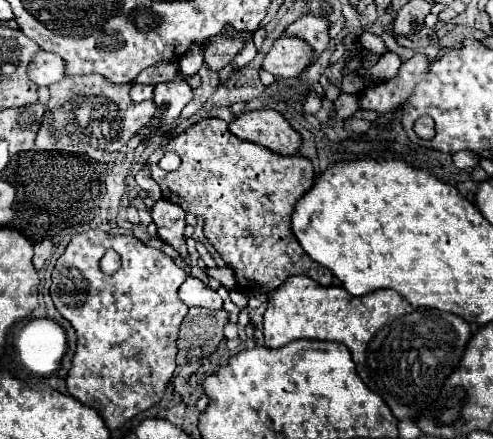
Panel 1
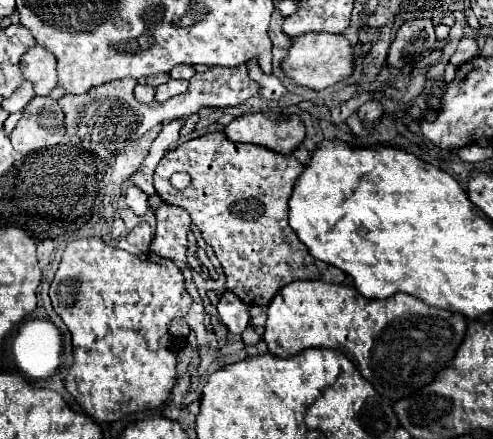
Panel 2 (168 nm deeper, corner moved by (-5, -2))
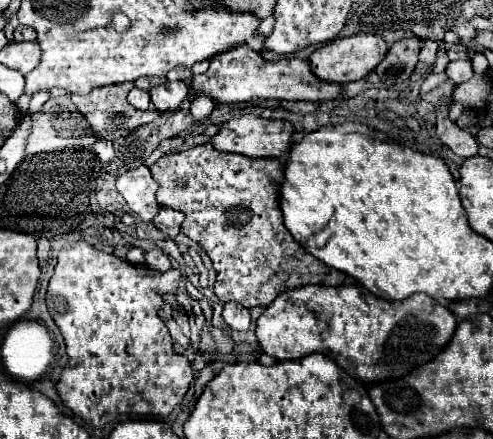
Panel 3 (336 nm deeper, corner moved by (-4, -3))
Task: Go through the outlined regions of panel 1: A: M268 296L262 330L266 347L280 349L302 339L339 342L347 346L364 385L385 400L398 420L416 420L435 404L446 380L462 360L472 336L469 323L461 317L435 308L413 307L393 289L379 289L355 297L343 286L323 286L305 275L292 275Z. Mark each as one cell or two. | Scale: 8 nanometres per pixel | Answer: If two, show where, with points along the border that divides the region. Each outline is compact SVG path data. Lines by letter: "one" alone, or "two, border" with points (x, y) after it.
A: one

